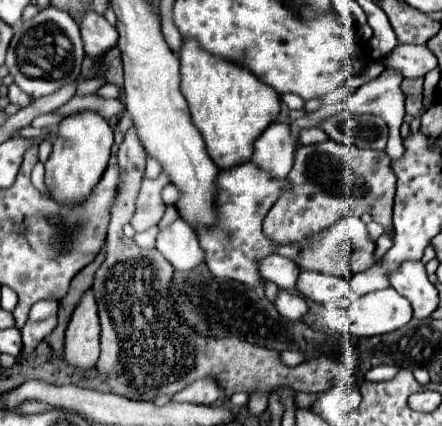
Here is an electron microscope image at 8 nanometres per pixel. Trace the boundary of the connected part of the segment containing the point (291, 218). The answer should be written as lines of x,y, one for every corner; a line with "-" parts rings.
326,140
312,146
300,146
294,154
294,166
288,174
288,188
270,208
264,218
264,234
278,244
302,244
318,232
330,228
348,214
368,212
374,222
384,226
384,234
394,238
392,226
392,200
394,200
394,174
390,172
390,156
386,152
374,152
370,148
350,148
334,140

